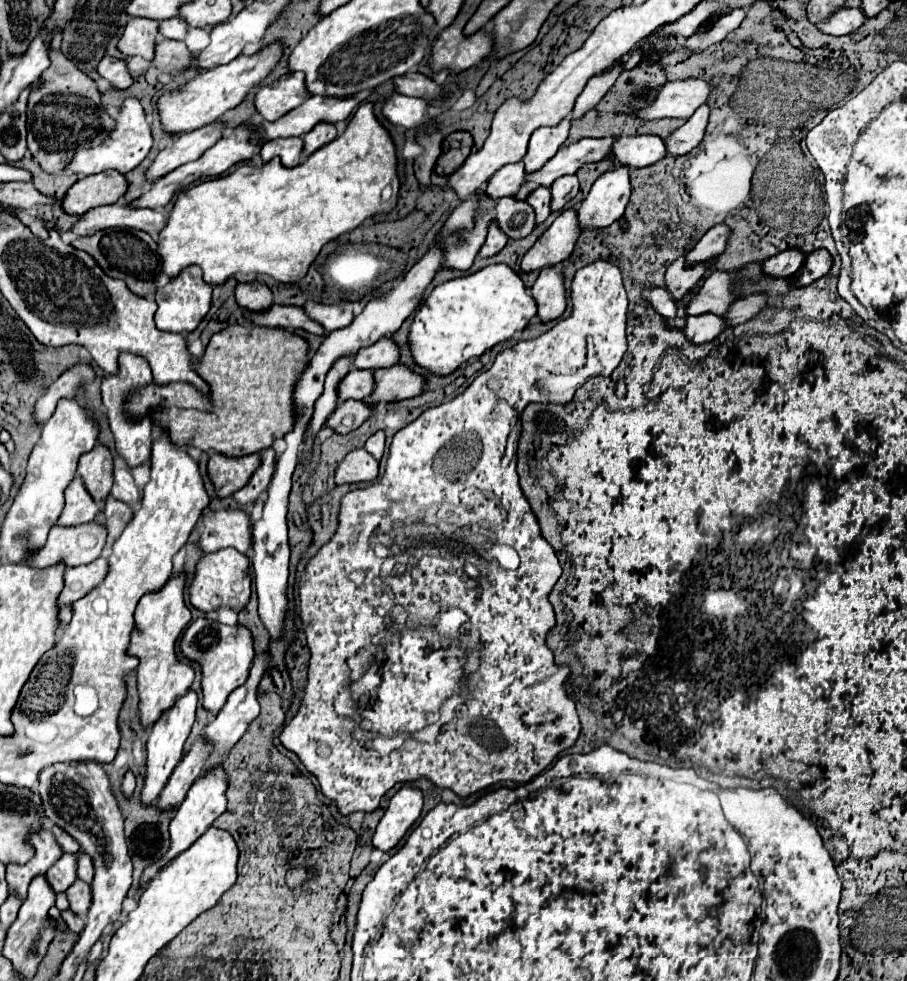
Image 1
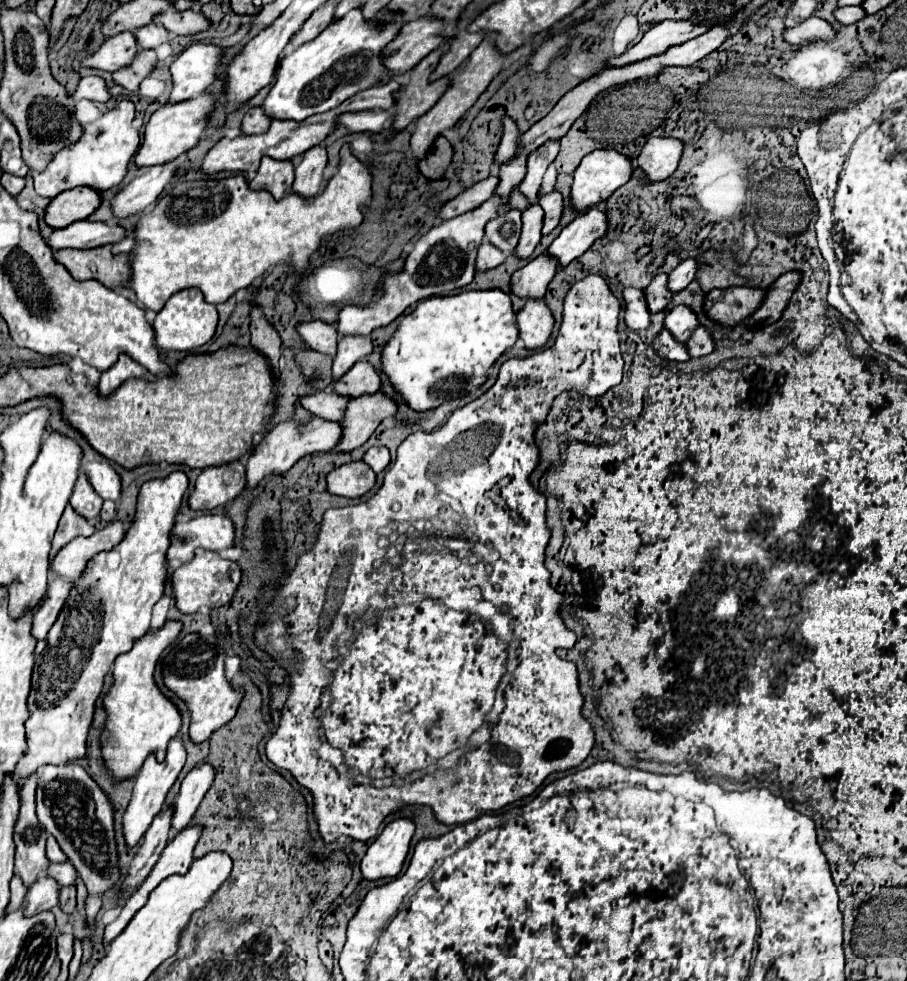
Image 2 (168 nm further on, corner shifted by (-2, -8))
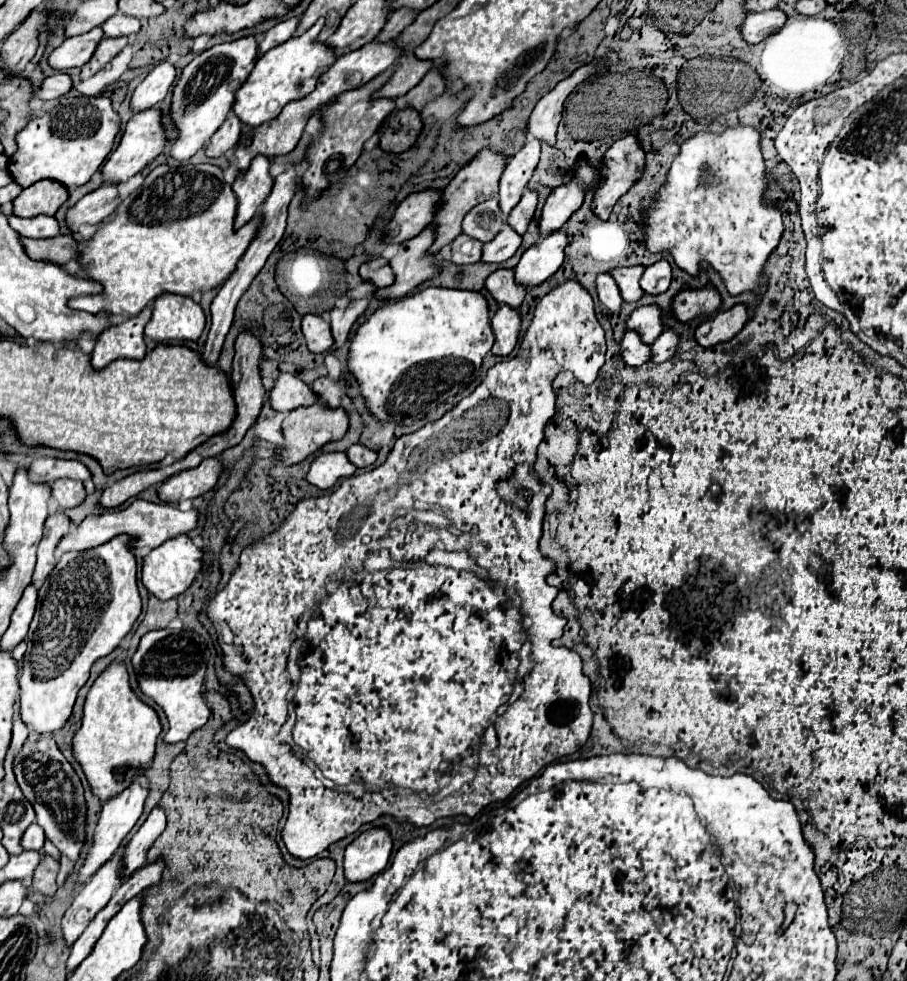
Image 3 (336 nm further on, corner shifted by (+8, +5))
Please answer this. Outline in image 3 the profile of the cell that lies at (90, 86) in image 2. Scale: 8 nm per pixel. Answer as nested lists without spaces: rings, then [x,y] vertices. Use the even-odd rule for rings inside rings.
[[[58,73],[58,75],[44,79],[40,97],[42,99],[58,99],[58,97],[66,95],[70,89],[72,89],[72,77],[68,73]]]

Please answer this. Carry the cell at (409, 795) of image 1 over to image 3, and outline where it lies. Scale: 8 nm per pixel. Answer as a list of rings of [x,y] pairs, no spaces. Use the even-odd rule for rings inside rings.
[[[386,827],[360,833],[344,853],[344,875],[348,881],[366,881],[384,871],[392,853],[392,835]]]

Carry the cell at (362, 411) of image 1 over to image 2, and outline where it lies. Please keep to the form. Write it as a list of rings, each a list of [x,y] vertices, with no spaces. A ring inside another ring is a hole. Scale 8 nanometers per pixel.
[[[314,418],[308,424],[296,424],[294,420],[282,422],[278,424],[274,430],[268,432],[268,436],[254,448],[254,454],[246,466],[246,474],[248,474],[248,488],[256,488],[258,482],[264,476],[270,474],[284,474],[286,470],[290,470],[302,456],[306,454],[324,454],[330,448],[334,448],[340,442],[342,436],[342,428],[338,422],[328,422],[328,420],[320,420]]]

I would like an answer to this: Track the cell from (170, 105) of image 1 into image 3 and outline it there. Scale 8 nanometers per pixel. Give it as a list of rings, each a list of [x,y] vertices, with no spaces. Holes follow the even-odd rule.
[[[150,107],[146,111],[138,111],[124,129],[122,141],[116,147],[116,151],[108,157],[102,173],[104,173],[104,181],[112,181],[112,183],[124,183],[128,181],[132,175],[136,175],[138,171],[142,171],[150,161],[154,161],[166,147],[168,139],[166,139],[166,129],[164,129],[164,115],[160,107]]]

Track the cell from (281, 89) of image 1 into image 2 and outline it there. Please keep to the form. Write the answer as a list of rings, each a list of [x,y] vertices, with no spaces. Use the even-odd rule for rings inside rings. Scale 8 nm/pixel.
[[[250,108],[242,120],[242,134],[262,134],[270,126],[270,118],[262,112],[262,108]]]

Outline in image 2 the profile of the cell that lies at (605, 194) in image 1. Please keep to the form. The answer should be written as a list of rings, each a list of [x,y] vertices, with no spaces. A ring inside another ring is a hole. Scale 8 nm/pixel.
[[[590,208],[586,214],[574,218],[560,236],[548,246],[546,254],[558,260],[558,268],[566,268],[568,262],[582,256],[596,238],[602,238],[608,230],[606,214],[598,208]]]

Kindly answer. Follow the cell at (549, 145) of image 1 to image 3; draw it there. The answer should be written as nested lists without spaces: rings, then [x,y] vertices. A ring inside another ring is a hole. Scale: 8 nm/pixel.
[[[532,139],[508,161],[500,177],[500,193],[498,193],[504,217],[518,205],[522,191],[538,165],[538,157],[540,157],[540,141]]]

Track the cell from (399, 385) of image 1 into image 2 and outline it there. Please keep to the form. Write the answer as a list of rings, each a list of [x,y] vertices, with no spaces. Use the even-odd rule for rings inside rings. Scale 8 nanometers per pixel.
[[[382,392],[350,400],[344,412],[344,420],[340,422],[344,436],[332,452],[352,452],[354,448],[360,448],[384,418],[396,414],[396,408],[398,406]]]

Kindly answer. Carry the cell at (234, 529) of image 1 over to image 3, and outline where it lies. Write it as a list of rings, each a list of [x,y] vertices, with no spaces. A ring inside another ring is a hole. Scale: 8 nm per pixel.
[[[134,501],[130,507],[120,509],[120,511],[104,511],[100,515],[90,515],[86,517],[80,525],[76,525],[72,531],[68,531],[58,547],[56,547],[56,557],[60,557],[66,551],[84,551],[88,547],[98,547],[106,541],[110,541],[116,535],[132,535],[134,547],[160,547],[164,541],[182,535],[182,533],[190,533],[192,529],[198,527],[198,509],[190,509],[190,511],[180,511],[174,505],[166,505],[166,503],[150,503],[150,501]]]

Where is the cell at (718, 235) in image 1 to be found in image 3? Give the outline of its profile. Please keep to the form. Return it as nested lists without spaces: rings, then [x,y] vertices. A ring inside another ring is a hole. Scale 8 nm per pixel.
[[[662,259],[646,267],[640,283],[646,289],[646,293],[664,293],[670,287],[670,281],[672,281],[672,265],[666,259]]]

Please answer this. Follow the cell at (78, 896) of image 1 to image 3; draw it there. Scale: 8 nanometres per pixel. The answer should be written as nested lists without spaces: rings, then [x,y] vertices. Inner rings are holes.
[[[46,855],[46,859],[42,859],[42,863],[38,865],[38,869],[34,871],[32,887],[34,887],[36,891],[40,891],[42,895],[54,895],[56,889],[58,889],[58,887],[56,887],[58,869],[60,869],[60,863]]]

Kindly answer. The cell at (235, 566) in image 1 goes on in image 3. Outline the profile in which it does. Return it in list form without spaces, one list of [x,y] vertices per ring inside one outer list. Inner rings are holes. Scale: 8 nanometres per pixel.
[[[178,535],[170,541],[162,543],[162,547],[150,551],[144,557],[142,583],[158,599],[162,599],[162,601],[174,599],[192,585],[194,577],[198,577],[202,573],[202,557],[204,557],[204,551],[200,547],[196,547],[188,535]]]

